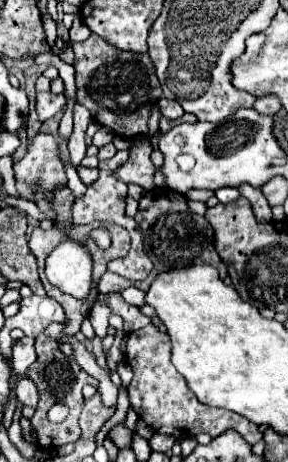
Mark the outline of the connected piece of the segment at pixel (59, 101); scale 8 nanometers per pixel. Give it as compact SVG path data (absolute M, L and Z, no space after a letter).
M47 91L47 93L37 93L35 111L37 111L39 121L47 121L47 119L53 117L63 105L65 105L65 95L55 95L55 93L51 93L51 91Z

